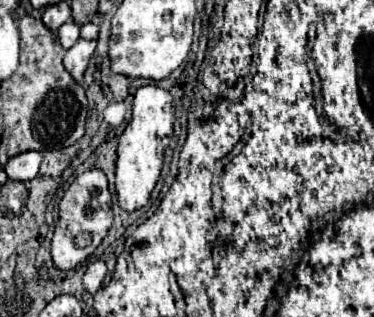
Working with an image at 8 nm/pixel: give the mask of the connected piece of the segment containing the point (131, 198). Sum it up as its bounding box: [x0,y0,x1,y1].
[115,85,175,211]

